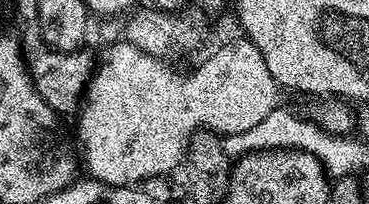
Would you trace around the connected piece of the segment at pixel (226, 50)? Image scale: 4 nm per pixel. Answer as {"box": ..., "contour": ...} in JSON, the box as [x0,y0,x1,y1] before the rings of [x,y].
{"box":[77,38,281,188],"contour":[[[246,38],[240,40],[231,40],[228,44],[223,44],[211,57],[208,58],[204,64],[196,66],[192,72],[174,72],[170,68],[166,59],[158,56],[150,56],[141,51],[137,46],[126,42],[120,44],[111,44],[103,52],[103,60],[98,61],[97,67],[91,74],[91,81],[87,84],[87,90],[83,94],[81,107],[78,109],[77,117],[79,116],[79,144],[81,149],[81,160],[87,163],[86,175],[92,180],[98,180],[100,184],[106,184],[113,188],[121,188],[124,186],[139,186],[147,180],[150,176],[163,176],[166,172],[171,172],[175,167],[182,165],[185,160],[185,153],[187,150],[187,143],[191,141],[191,135],[200,130],[208,132],[217,132],[220,137],[227,137],[240,132],[252,129],[257,125],[257,122],[265,118],[274,108],[280,107],[281,89],[277,81],[273,78],[273,74],[269,74],[269,66],[265,66],[265,58],[261,54],[261,50],[257,50],[257,46],[252,44]]]}

